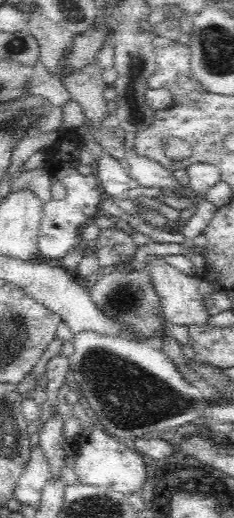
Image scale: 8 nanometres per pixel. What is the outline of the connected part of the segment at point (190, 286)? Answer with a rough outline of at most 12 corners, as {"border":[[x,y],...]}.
{"border":[[150,255],[145,271],[169,325],[201,325],[209,283]]}

